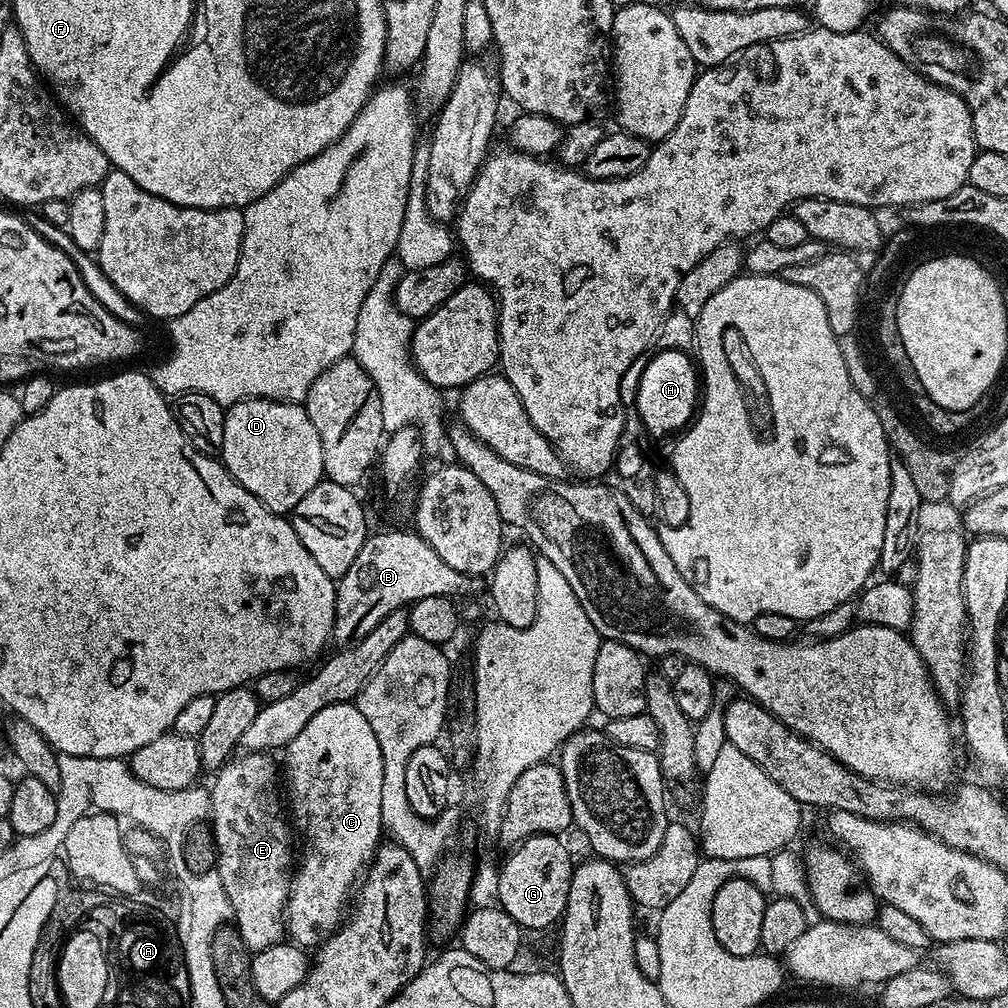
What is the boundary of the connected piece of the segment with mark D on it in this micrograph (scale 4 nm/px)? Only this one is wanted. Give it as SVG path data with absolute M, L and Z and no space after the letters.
M243 400L237 404L227 405L224 414L224 425L222 426L222 446L218 456L226 471L243 488L250 490L250 494L254 494L254 498L258 498L258 502L265 504L271 512L291 514L294 506L298 506L298 502L302 502L302 498L306 498L306 494L310 494L310 490L314 490L314 486L318 486L318 482L325 479L324 463L322 462L322 438L318 438L318 430L314 430L314 422L310 422L310 414L305 410L303 403L300 402L289 402L287 400Z

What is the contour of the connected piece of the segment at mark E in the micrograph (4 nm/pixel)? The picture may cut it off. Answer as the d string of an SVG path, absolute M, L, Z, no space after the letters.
M244 752L233 755L232 759L215 773L216 781L213 782L212 788L210 787L210 820L212 818L210 838L216 844L215 871L220 872L218 881L224 887L226 898L232 904L234 926L240 932L242 942L248 947L248 951L253 954L285 939L286 917L290 912L290 897L294 887L292 873L294 832L290 827L285 805L282 803L282 784L281 781L280 784L276 781L276 764L272 758L267 752Z

